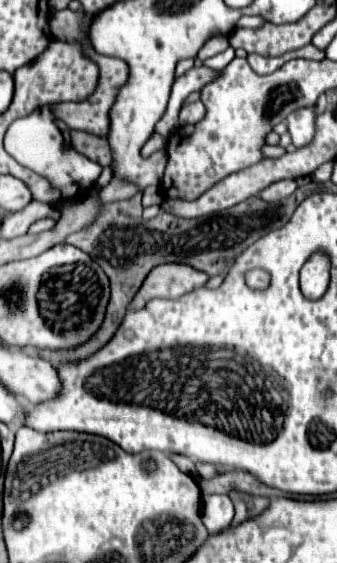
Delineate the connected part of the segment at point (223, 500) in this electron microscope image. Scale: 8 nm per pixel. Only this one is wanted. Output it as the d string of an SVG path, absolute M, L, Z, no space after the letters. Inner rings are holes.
M203 495L203 523L209 533L227 529L233 521L233 513L229 495Z

